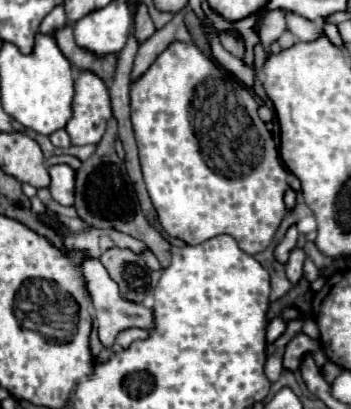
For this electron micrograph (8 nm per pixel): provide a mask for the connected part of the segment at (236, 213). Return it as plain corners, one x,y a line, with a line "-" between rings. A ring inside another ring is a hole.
173,42
141,76
141,82
131,84
131,124
139,144
139,158
147,192
157,210
161,226
169,236
179,238
185,244
201,244
213,236
229,234
237,240
241,250
251,256
263,252
271,244
275,230
287,214
287,206
283,202
283,194
289,188
287,170
279,170
277,146
273,152
267,152
275,166
269,170
255,170
265,156
263,140
271,140
271,132
265,128
265,124
259,122
255,96
243,88
235,76
223,72
197,46
-
231,160
245,162
245,172
249,174
233,178
233,172
229,174
229,170
233,170
-
223,164
227,164
227,174
217,174

